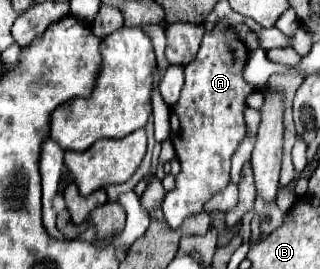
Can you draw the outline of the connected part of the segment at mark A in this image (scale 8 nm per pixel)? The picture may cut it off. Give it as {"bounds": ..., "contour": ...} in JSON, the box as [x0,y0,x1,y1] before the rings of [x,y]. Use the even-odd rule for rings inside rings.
{"bounds":[161,20,256,228],"contour":[[[220,20],[204,34],[194,64],[186,66],[186,82],[180,100],[170,108],[170,140],[176,148],[176,158],[180,160],[176,186],[166,194],[161,204],[170,228],[180,228],[186,218],[204,212],[204,204],[228,184],[230,158],[246,136],[246,100],[256,92],[254,86],[244,78],[246,62],[246,44],[226,20]]]}

